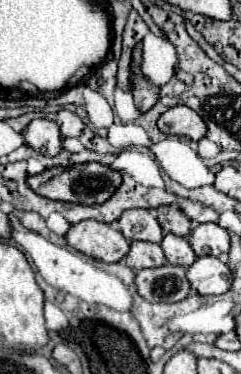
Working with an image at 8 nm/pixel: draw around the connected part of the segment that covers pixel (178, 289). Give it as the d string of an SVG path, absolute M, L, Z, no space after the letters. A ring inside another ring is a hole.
M160 266L136 274L138 294L148 302L180 302L190 292L184 266Z

